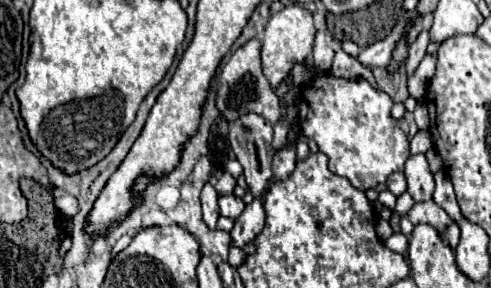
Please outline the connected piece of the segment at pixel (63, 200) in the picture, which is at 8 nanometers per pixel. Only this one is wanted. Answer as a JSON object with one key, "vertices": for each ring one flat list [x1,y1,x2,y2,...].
{"vertices":[[62,192,60,196,56,196,56,208,72,218,72,216,78,214,78,200,72,194]]}

